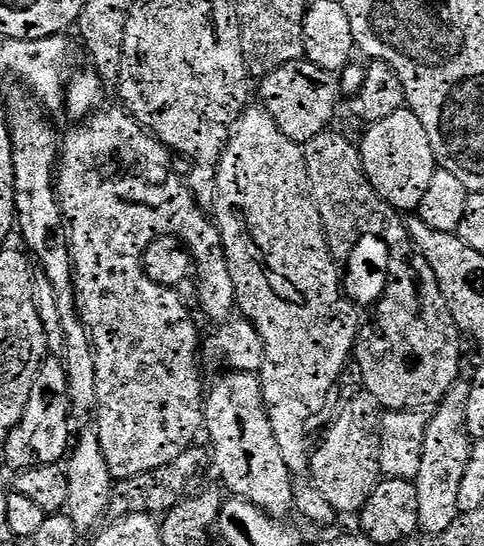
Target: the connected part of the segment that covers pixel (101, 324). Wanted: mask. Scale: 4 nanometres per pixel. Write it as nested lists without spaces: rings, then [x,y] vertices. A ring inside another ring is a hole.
[[[103,108],[86,118],[85,121],[75,124],[70,134],[65,134],[60,145],[60,162],[56,170],[56,188],[58,190],[58,203],[62,207],[62,216],[68,222],[68,240],[70,243],[70,257],[74,260],[74,291],[78,302],[78,311],[82,322],[90,330],[90,340],[94,342],[94,354],[96,355],[96,399],[98,407],[96,410],[96,428],[100,435],[101,447],[104,457],[108,459],[108,471],[117,480],[123,481],[132,475],[144,475],[144,471],[156,471],[156,467],[164,467],[176,460],[182,452],[191,448],[202,429],[202,369],[203,362],[200,360],[200,336],[198,337],[198,325],[194,322],[191,306],[183,301],[177,289],[169,289],[160,283],[156,283],[146,274],[146,249],[158,237],[178,237],[190,249],[190,256],[194,259],[196,280],[198,282],[198,305],[214,323],[225,323],[231,320],[235,312],[238,296],[236,287],[232,283],[232,271],[228,267],[226,252],[222,246],[222,232],[218,230],[217,224],[209,216],[198,210],[196,202],[190,198],[190,189],[174,174],[170,166],[171,150],[161,145],[157,137],[150,130],[145,129],[133,114],[125,108],[109,109]]]

